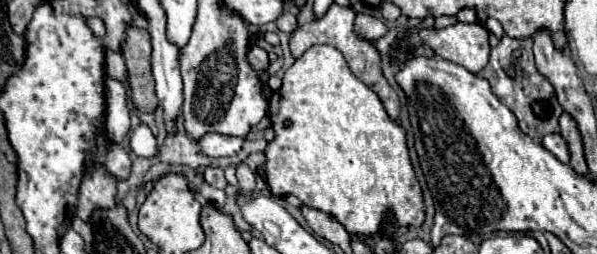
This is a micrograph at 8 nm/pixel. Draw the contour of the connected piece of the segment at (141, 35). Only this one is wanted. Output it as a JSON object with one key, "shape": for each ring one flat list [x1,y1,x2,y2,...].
{"shape":[[132,25,126,31,126,41,122,45,122,53,126,59,128,75,130,75,130,89,132,89,132,103,138,111,154,113,158,107,158,99,154,93,154,79,150,71,150,35,146,29]]}

